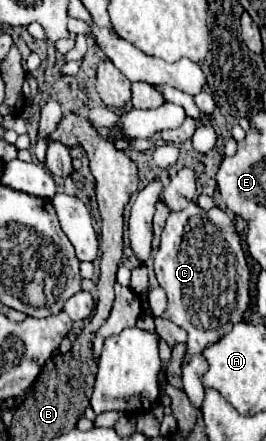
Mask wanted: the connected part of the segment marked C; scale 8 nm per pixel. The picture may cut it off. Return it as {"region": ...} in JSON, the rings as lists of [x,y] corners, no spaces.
{"region":[[[196,202],[180,212],[170,212],[160,248],[154,256],[154,272],[158,284],[168,294],[164,316],[188,332],[186,352],[190,360],[182,368],[182,382],[192,406],[202,408],[204,388],[200,376],[208,370],[202,350],[230,332],[236,322],[242,322],[250,302],[250,270],[230,216],[216,206],[212,210],[202,210]]]}

